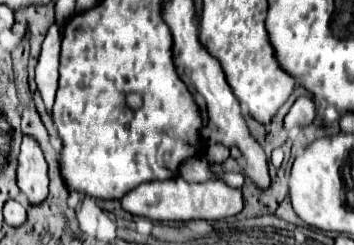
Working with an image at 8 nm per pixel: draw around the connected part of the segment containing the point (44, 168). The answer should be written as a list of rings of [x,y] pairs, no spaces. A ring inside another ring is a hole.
[[[24,137],[22,141],[16,179],[30,205],[40,205],[48,197],[48,165],[40,145],[32,137]]]

